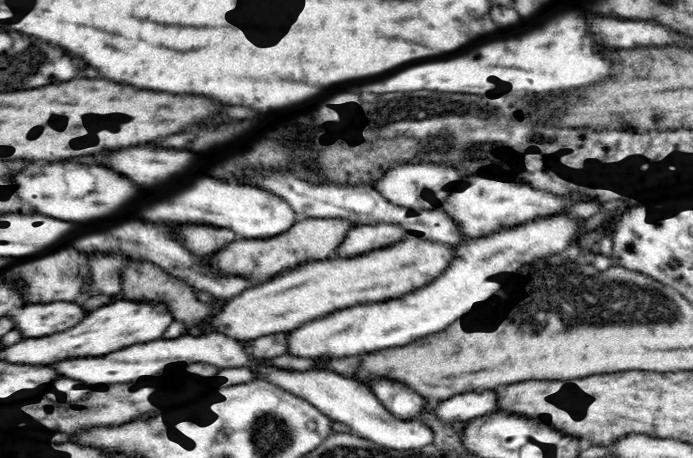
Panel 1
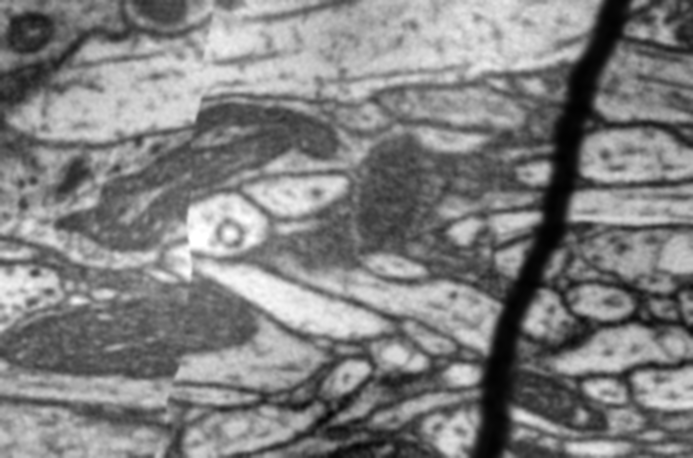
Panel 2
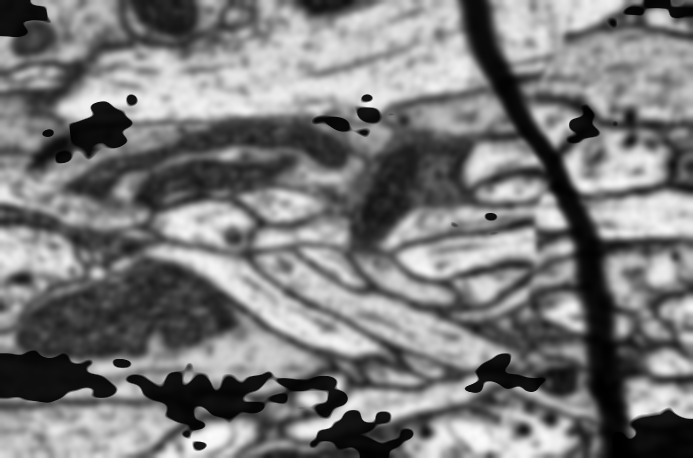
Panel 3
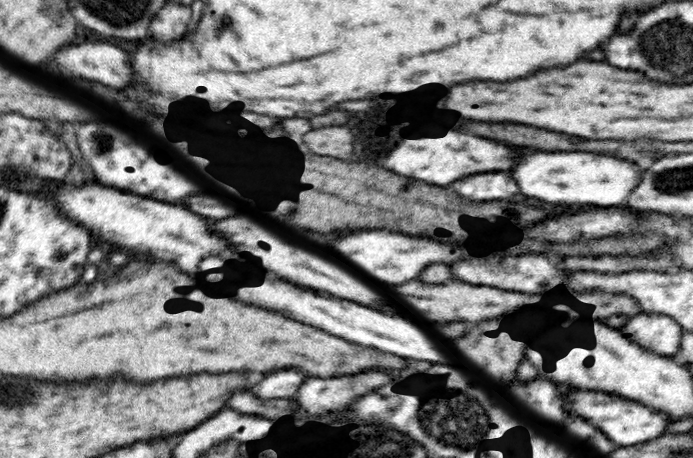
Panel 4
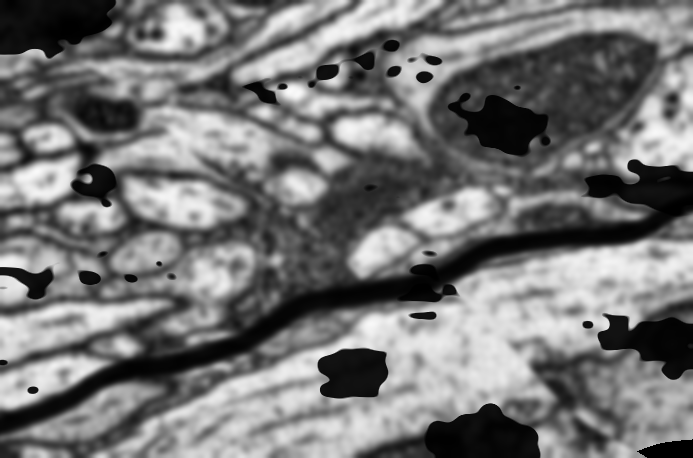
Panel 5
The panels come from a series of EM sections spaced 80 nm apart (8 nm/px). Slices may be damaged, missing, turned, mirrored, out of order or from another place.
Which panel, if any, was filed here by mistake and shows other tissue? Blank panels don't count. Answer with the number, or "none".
none

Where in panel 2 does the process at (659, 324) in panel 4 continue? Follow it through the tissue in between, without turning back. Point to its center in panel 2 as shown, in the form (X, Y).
(602, 303)

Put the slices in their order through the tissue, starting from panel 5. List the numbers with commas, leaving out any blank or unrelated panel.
5, 2, 3, 1, 4

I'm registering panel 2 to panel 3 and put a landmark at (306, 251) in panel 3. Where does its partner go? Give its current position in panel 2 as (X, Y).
(317, 240)

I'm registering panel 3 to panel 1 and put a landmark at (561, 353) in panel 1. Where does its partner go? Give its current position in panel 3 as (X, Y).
(141, 369)

